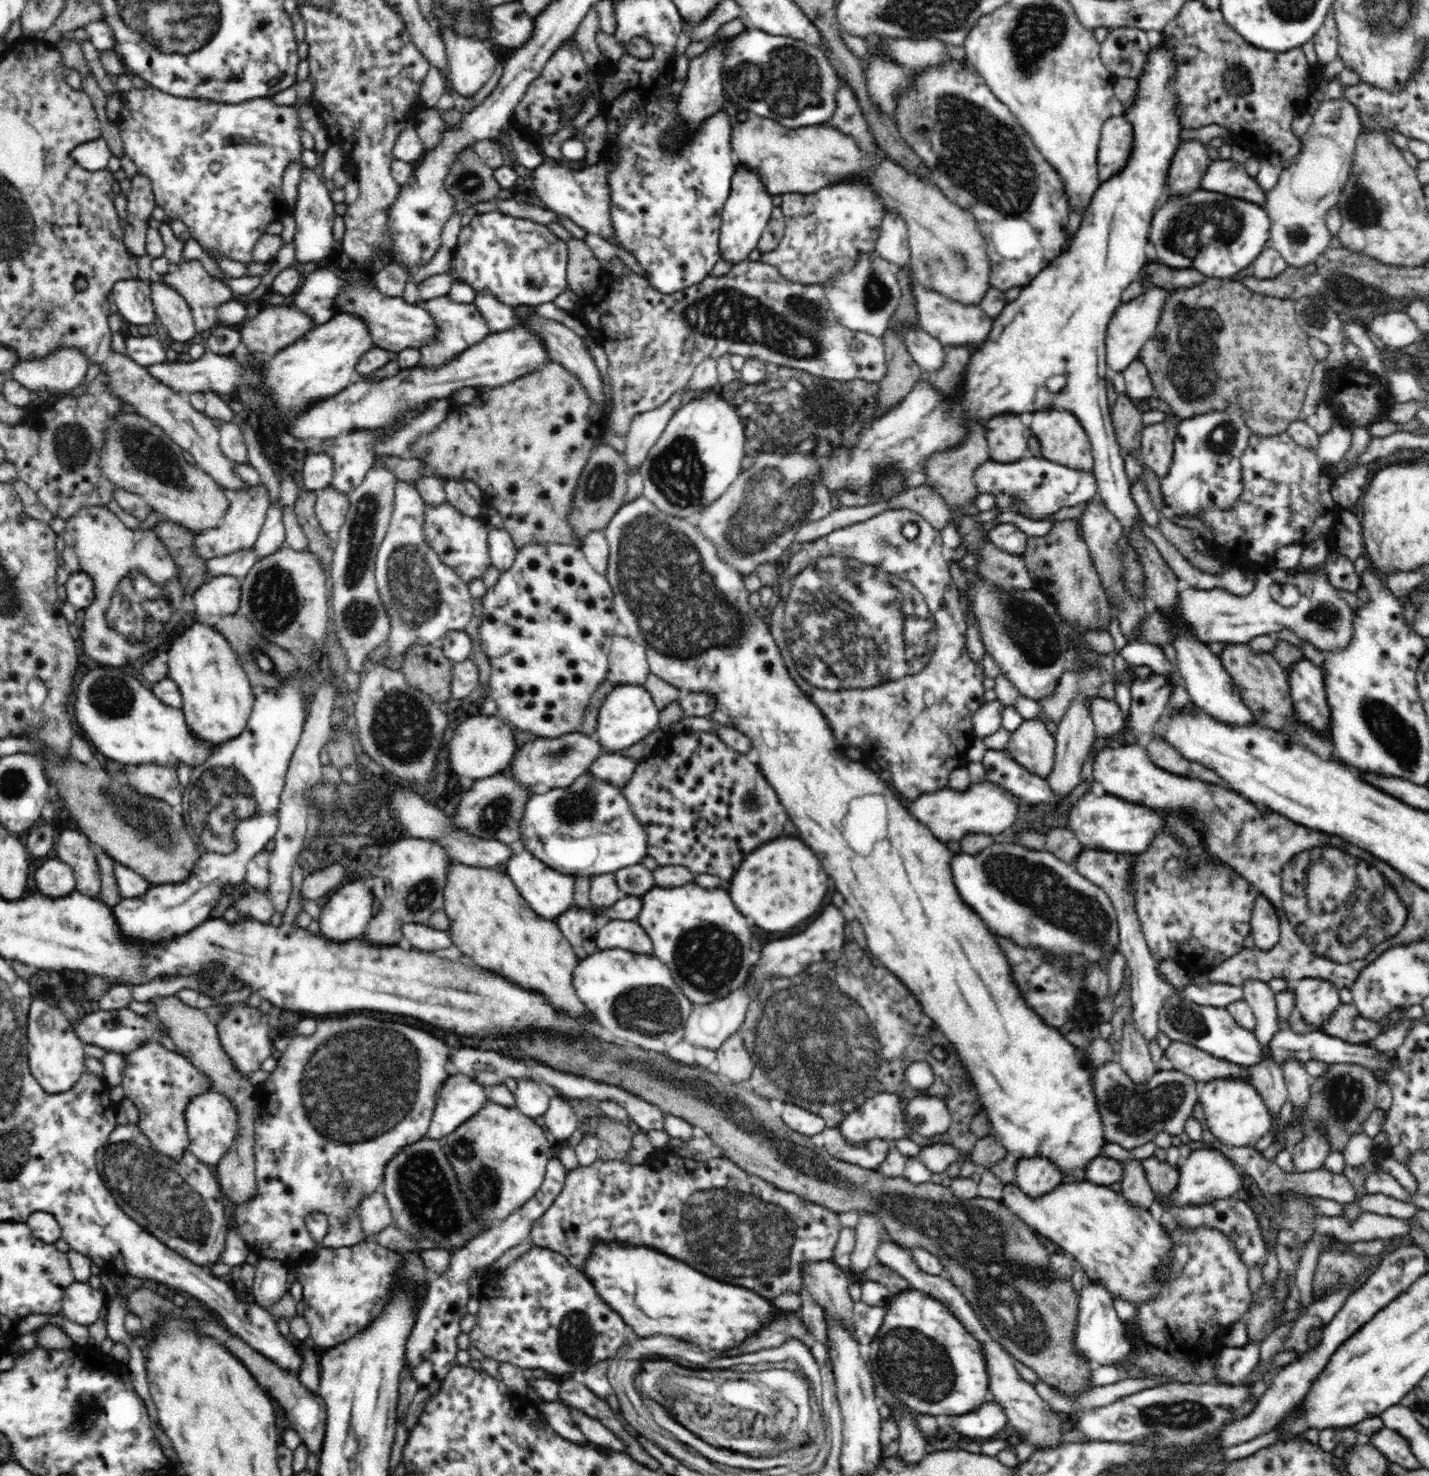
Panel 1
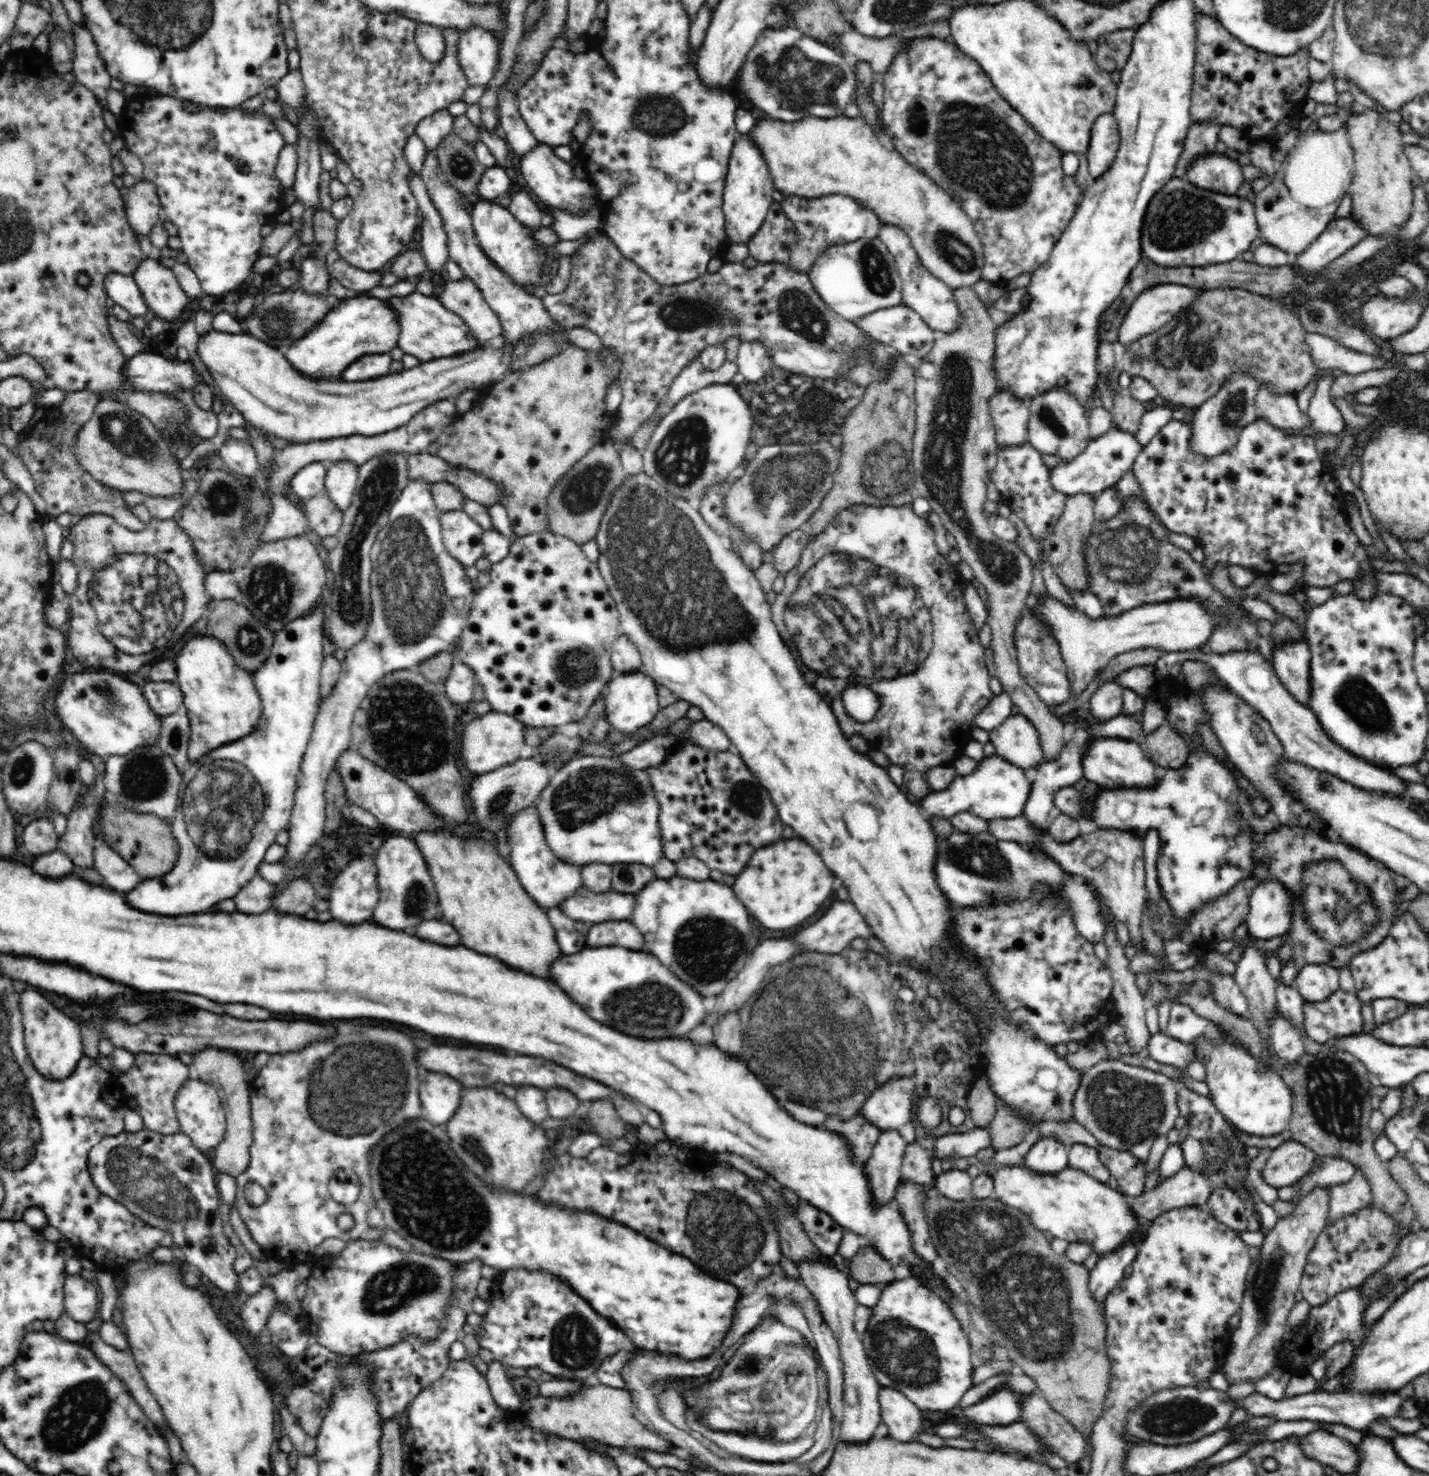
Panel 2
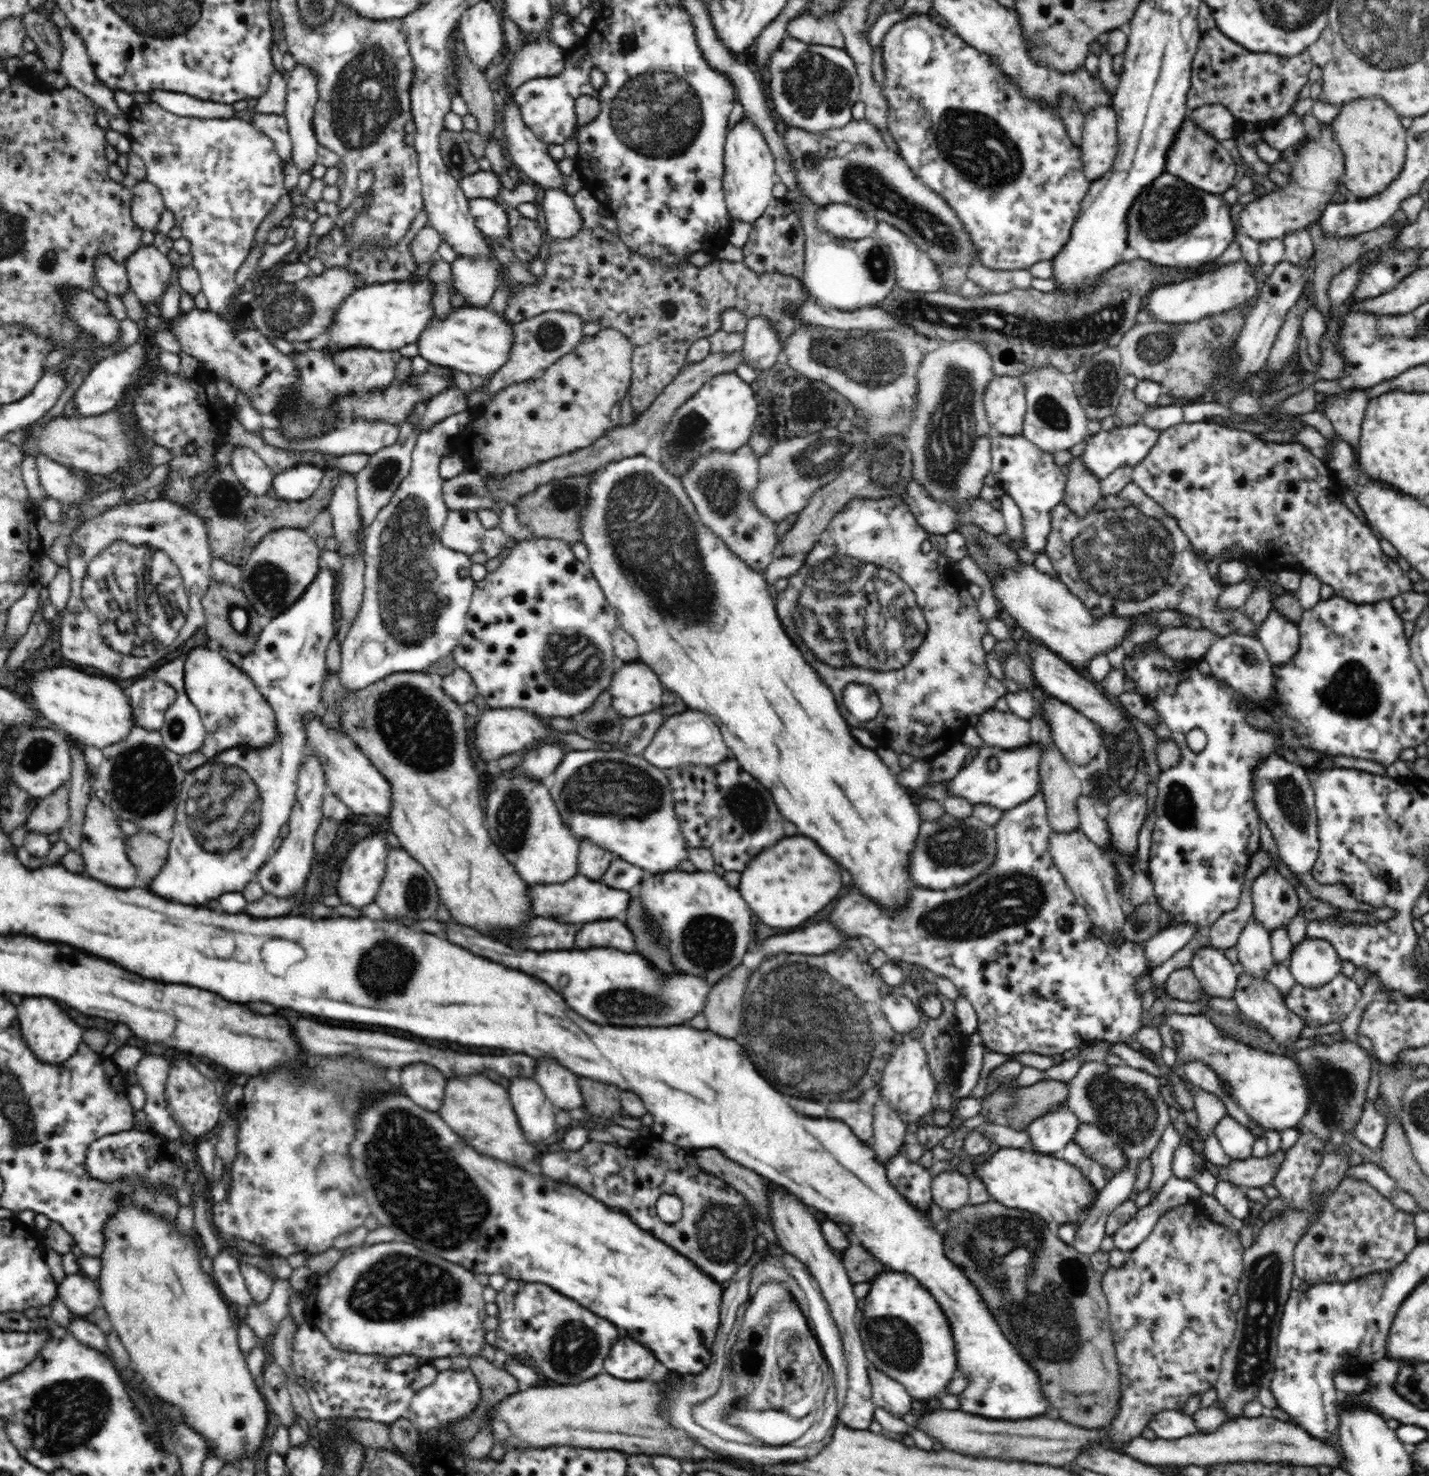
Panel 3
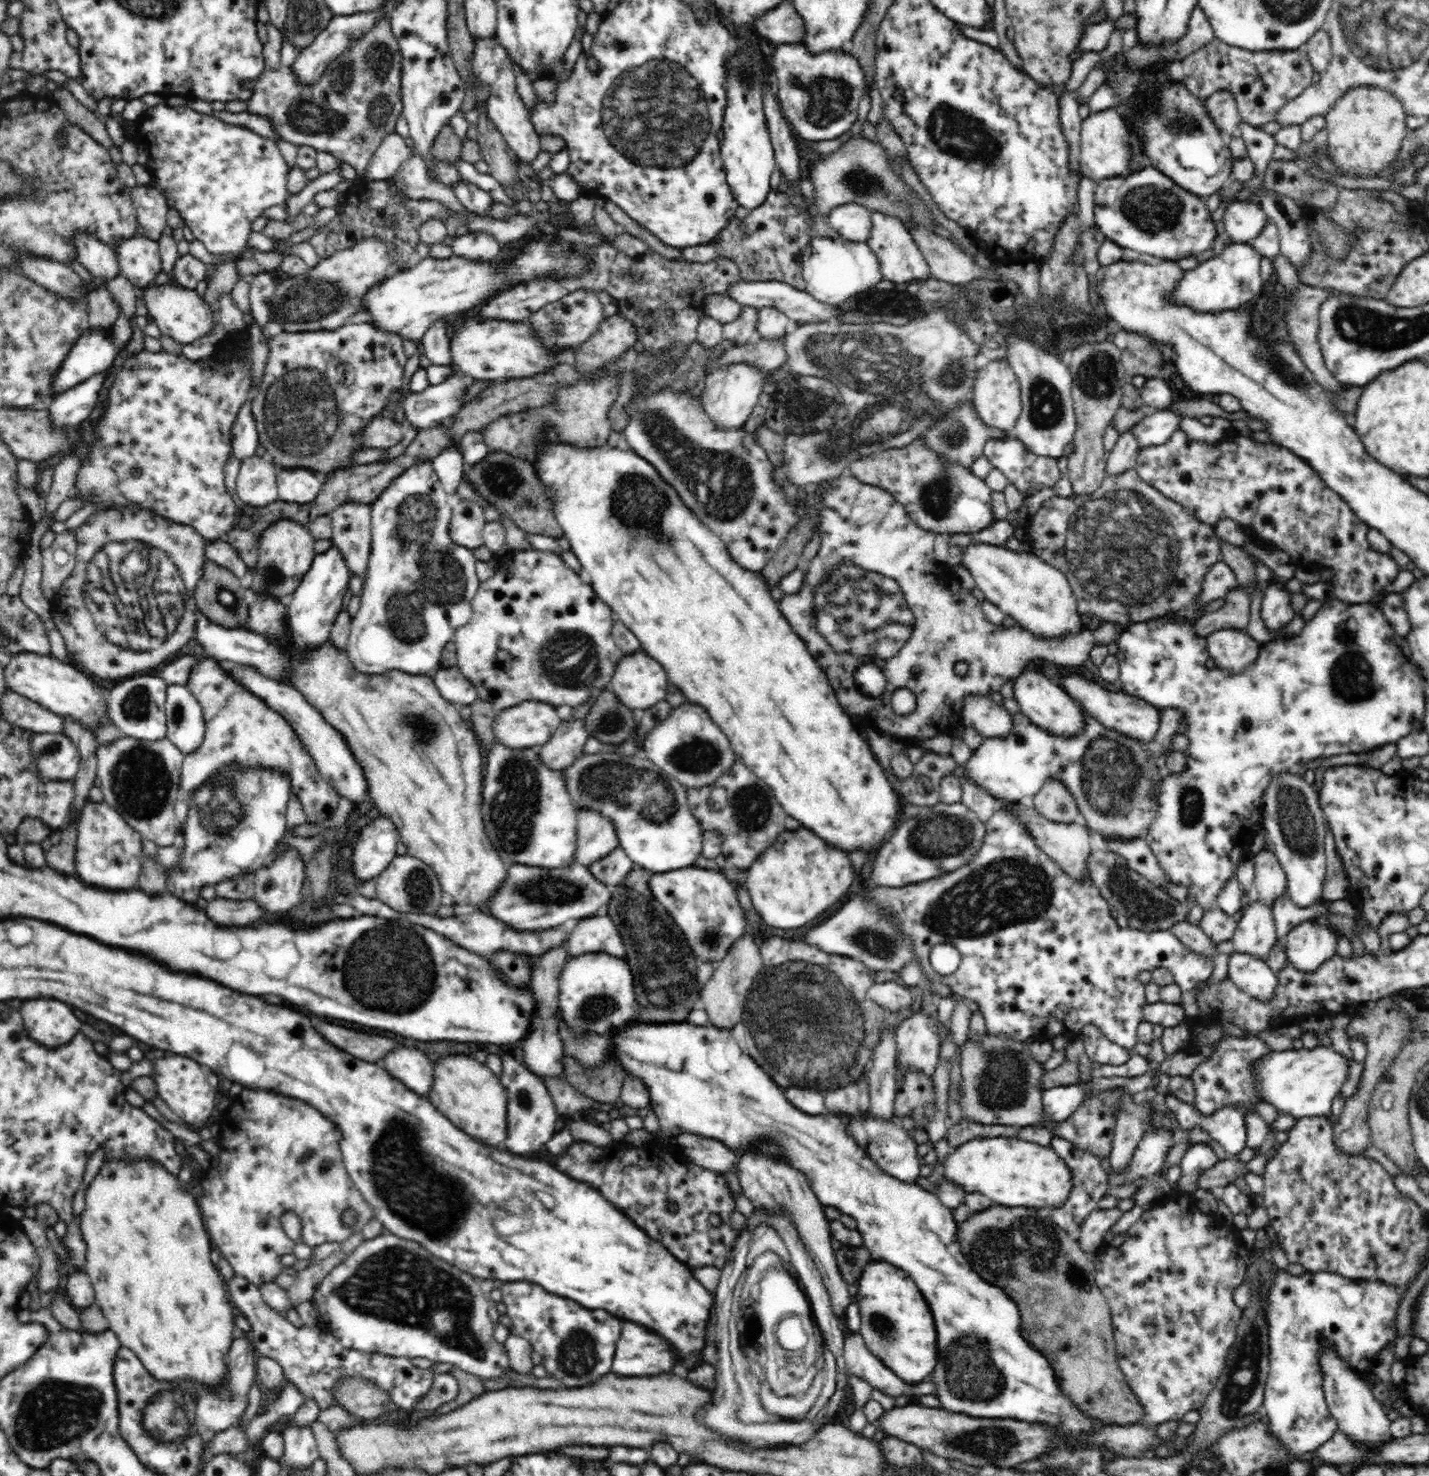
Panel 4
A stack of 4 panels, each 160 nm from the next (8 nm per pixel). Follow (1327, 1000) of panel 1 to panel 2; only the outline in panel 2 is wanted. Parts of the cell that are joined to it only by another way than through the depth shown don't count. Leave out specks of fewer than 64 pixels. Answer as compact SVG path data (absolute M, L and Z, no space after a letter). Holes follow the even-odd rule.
M1326 964L1304 965L1294 986L1305 1003L1323 1002L1339 990L1339 970Z

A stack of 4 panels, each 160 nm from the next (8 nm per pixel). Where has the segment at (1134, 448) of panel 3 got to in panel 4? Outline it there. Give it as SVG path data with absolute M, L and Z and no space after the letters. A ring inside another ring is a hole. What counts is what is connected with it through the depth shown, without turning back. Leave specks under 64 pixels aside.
M1169 409L1157 410L1151 416L1145 416L1131 430L1134 439L1140 445L1140 451L1150 446L1159 446L1170 440L1179 428L1180 416Z

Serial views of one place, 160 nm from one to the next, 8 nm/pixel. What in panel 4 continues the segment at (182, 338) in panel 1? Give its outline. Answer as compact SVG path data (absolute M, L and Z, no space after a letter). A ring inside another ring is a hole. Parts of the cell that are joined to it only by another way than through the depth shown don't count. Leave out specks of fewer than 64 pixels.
M133 237L114 247L120 275L125 276L138 290L154 284L156 274L163 270L159 245L147 237Z

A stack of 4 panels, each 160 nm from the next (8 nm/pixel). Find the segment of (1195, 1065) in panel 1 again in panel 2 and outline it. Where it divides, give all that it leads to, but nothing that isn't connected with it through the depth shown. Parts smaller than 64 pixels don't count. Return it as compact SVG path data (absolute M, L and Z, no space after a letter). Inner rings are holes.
M1160 1031L1148 1040L1148 1056L1162 1064L1174 1066L1182 1071L1193 1061L1200 1061L1192 1043L1185 1043Z

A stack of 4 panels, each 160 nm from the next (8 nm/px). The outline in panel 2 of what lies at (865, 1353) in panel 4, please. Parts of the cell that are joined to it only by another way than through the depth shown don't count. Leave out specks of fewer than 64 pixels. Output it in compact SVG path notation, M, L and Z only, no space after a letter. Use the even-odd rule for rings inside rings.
M881 1387L879 1393L881 1405L881 1421L888 1425L889 1437L908 1443L918 1441L918 1436L924 1432L922 1426L922 1412L902 1392L893 1388Z

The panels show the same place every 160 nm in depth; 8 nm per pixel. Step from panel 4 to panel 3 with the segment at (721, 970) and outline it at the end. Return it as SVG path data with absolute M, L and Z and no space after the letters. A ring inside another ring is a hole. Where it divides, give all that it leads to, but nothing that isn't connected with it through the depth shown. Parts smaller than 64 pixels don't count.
M734 968L730 974L711 986L703 1013L708 1029L718 1036L735 1039L743 1025L743 998L754 970Z

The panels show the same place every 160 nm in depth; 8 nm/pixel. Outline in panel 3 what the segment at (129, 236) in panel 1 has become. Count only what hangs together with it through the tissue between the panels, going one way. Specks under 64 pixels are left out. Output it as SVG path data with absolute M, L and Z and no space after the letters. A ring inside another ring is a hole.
M142 180L132 188L132 220L142 230L155 232L158 221L165 211L165 204L159 188L150 181Z

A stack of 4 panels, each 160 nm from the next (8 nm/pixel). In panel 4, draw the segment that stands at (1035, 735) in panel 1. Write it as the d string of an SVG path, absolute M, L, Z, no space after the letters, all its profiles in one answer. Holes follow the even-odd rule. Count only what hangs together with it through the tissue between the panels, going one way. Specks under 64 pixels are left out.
M966 694L962 700L960 724L973 728L982 738L992 738L1012 732L1013 716L1003 705L998 705L988 696L981 694Z

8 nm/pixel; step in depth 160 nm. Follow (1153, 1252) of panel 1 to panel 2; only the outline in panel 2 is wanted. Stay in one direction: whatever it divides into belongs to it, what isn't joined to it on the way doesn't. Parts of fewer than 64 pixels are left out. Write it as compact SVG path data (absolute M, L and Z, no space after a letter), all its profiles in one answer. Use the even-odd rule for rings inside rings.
M1025 1164L1007 1165L995 1170L992 1179L995 1199L1021 1210L1038 1230L1049 1237L1062 1238L1069 1243L1085 1242L1100 1257L1132 1242L1140 1228L1142 1220L1134 1215L1125 1194L1070 1166L1056 1174L1034 1174Z

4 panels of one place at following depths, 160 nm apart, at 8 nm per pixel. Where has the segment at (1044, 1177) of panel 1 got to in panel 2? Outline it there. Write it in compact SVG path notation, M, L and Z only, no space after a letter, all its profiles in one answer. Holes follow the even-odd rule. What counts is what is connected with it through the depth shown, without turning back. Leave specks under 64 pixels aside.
M1046 1137L1033 1144L1023 1158L1030 1172L1034 1174L1056 1174L1058 1170L1068 1168L1066 1145Z

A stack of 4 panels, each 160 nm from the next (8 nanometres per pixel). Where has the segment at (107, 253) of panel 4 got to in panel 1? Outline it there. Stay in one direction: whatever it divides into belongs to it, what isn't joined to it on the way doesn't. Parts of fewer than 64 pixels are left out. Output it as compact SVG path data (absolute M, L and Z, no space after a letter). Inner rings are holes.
M150 279L120 280L114 284L109 299L130 324L144 326L154 322L156 316L150 296Z

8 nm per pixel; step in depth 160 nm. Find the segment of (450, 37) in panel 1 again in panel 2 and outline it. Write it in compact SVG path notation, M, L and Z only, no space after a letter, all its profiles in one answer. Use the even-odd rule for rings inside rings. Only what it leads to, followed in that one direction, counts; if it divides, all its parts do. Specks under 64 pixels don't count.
M482 27L462 31L458 40L458 60L468 87L483 86L494 78L499 63L498 48L496 36Z

